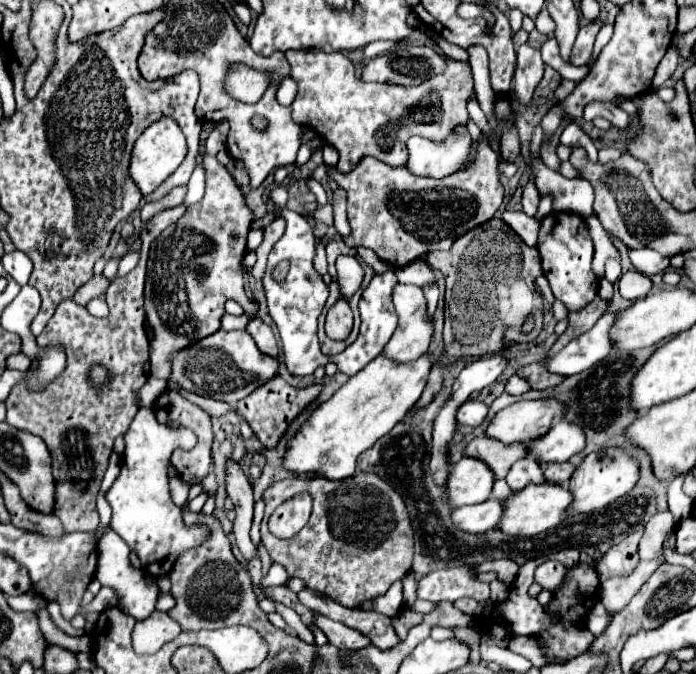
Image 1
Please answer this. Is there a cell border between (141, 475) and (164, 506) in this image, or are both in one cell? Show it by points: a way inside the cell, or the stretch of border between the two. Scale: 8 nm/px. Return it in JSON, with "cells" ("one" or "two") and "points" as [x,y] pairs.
{"cells":"one","points":[[147,490]]}

